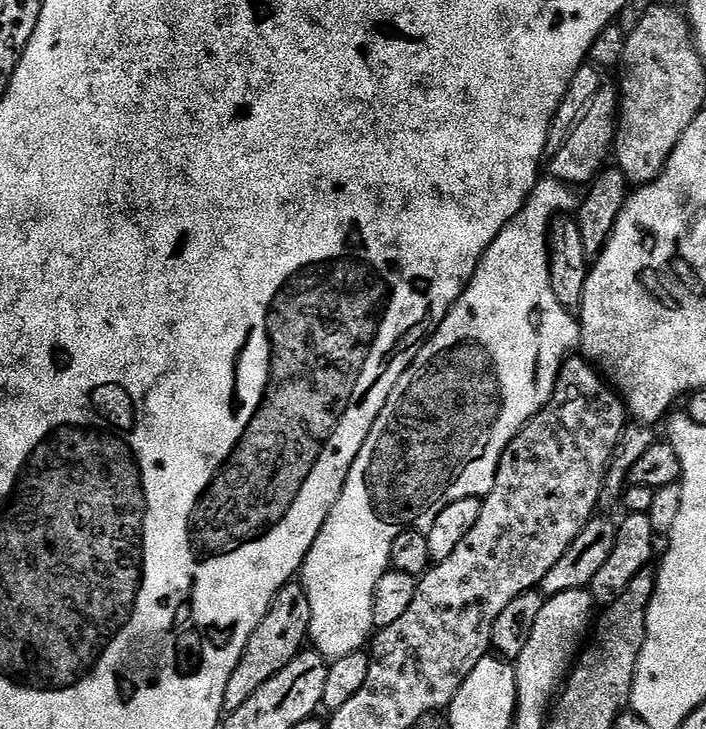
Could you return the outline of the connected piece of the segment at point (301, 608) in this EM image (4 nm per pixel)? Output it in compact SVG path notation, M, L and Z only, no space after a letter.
M289 582L284 584L278 594L272 599L268 612L258 622L254 634L250 634L250 642L246 642L246 650L234 666L234 674L230 674L230 682L226 682L224 695L224 712L238 710L246 698L251 698L255 692L262 690L274 674L278 674L290 661L299 656L309 639L310 598L306 594L303 583Z

